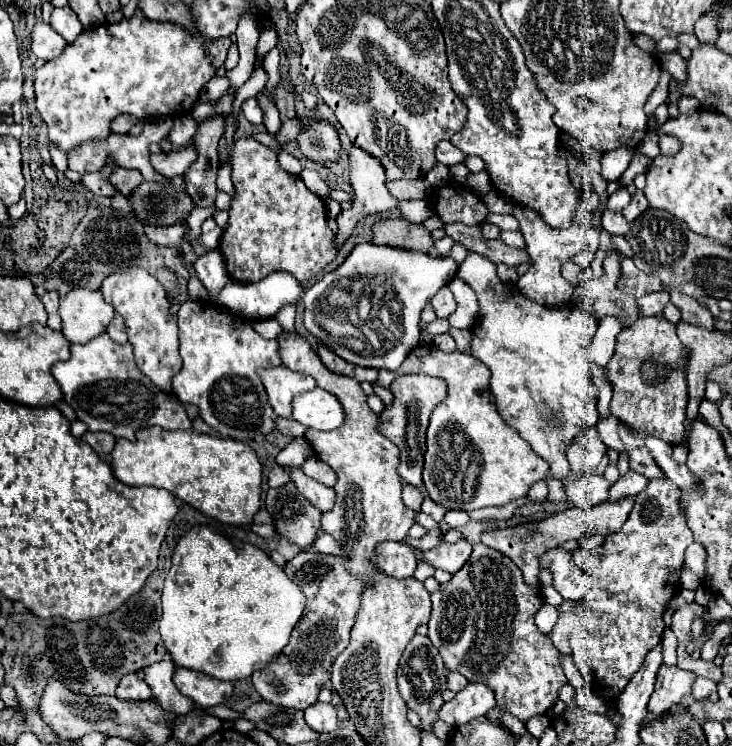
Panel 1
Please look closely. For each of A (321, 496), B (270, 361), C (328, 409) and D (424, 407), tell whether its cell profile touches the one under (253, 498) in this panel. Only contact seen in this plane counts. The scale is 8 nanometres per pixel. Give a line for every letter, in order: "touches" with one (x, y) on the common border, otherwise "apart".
A: apart
B: touches (230, 438)
C: apart
D: apart

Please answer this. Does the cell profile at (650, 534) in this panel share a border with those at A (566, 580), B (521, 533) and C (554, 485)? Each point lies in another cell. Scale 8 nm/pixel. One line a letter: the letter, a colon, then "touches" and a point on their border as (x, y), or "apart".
A: touches (583, 573)
B: touches (625, 520)
C: apart

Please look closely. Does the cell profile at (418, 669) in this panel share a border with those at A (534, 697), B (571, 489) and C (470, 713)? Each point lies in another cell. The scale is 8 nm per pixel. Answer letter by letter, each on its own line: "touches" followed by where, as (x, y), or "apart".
A: touches (439, 652)
B: apart
C: touches (440, 709)

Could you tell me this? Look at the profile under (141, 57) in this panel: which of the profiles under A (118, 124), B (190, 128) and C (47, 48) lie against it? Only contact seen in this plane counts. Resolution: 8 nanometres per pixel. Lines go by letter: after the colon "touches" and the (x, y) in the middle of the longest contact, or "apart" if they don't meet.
A: touches (117, 116)
B: touches (181, 115)
C: touches (58, 55)

